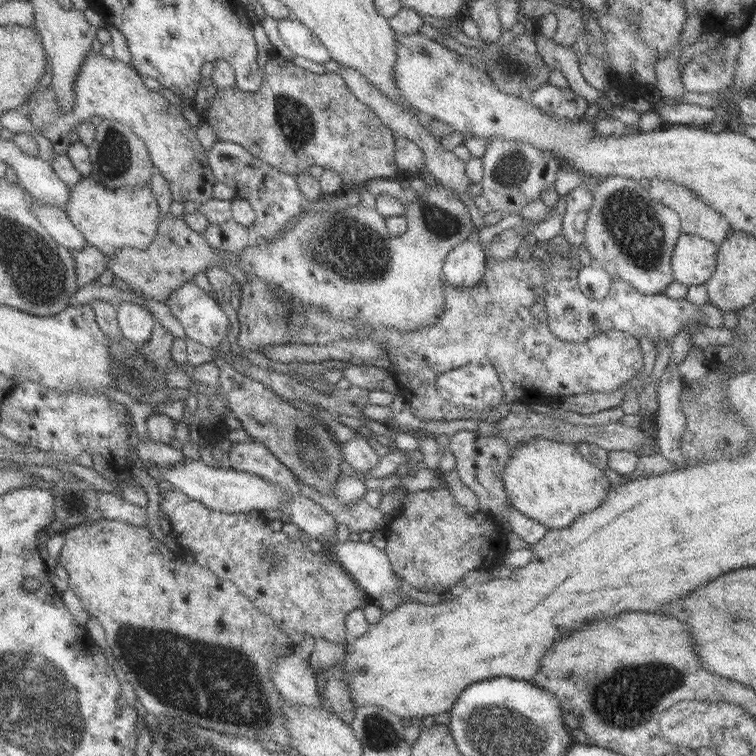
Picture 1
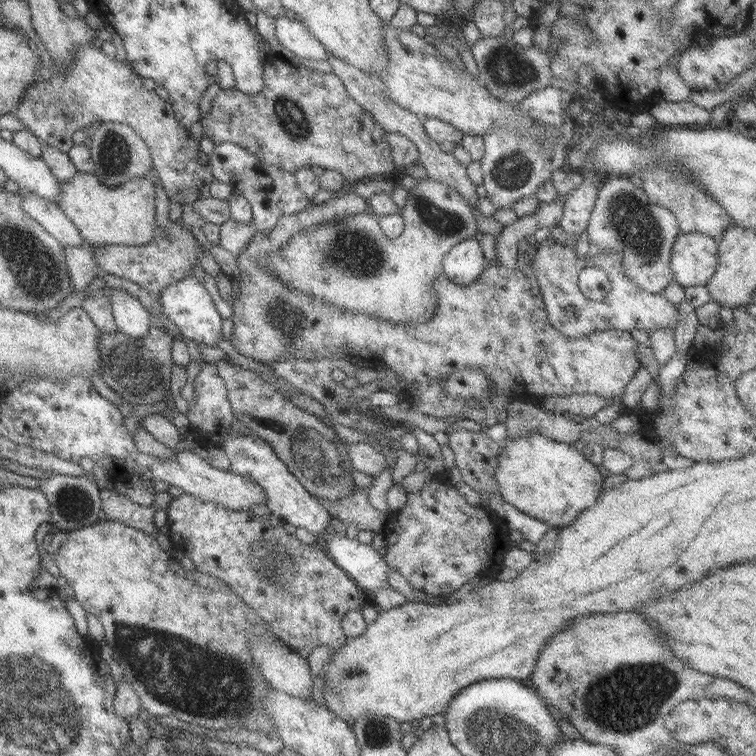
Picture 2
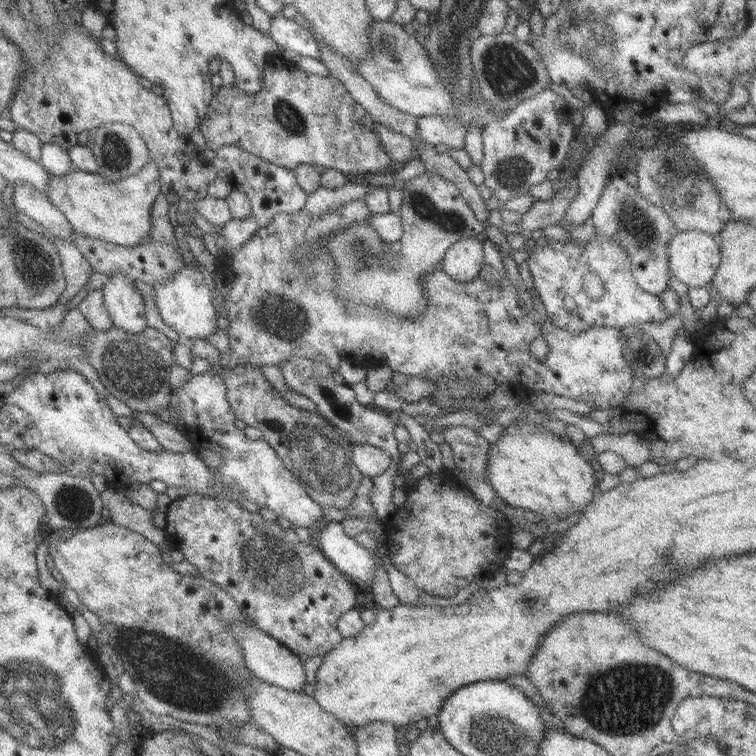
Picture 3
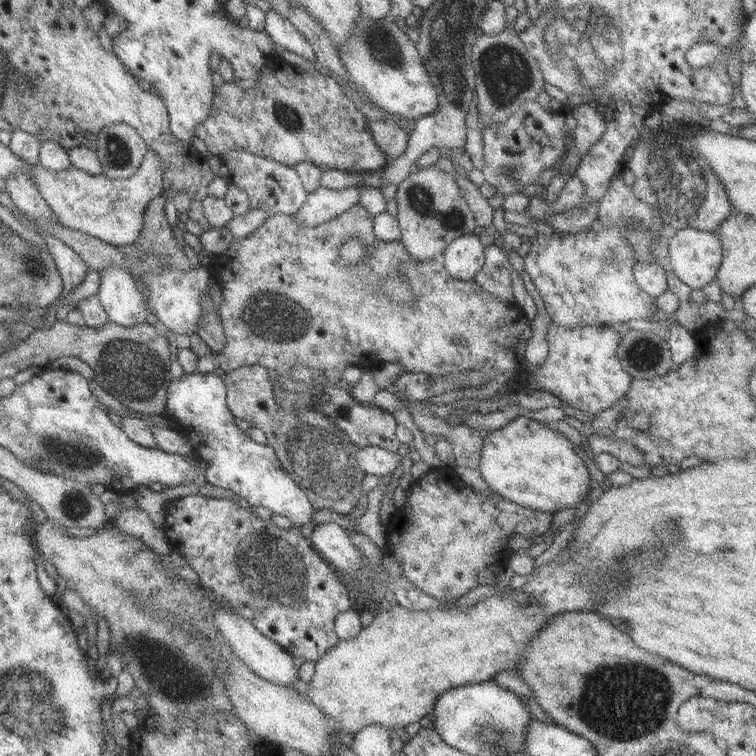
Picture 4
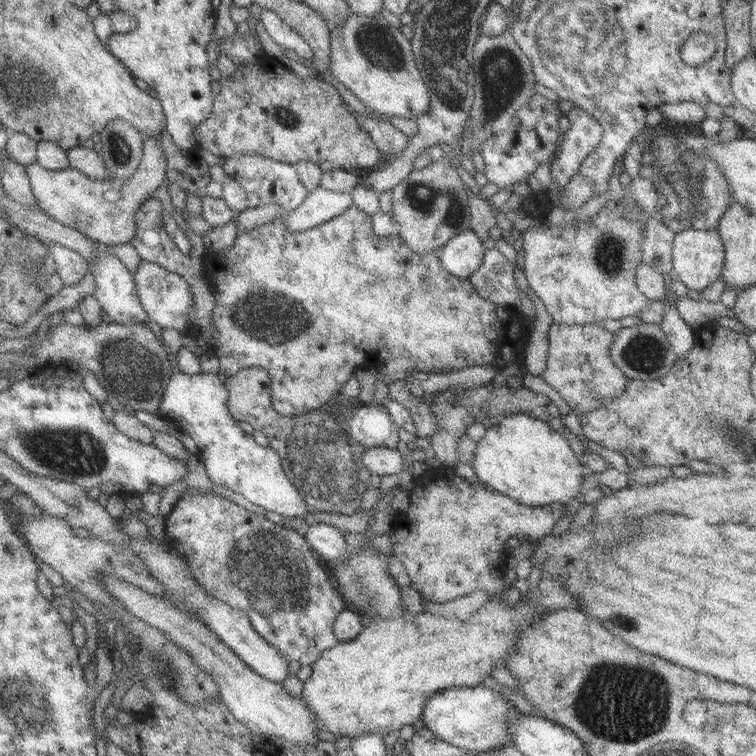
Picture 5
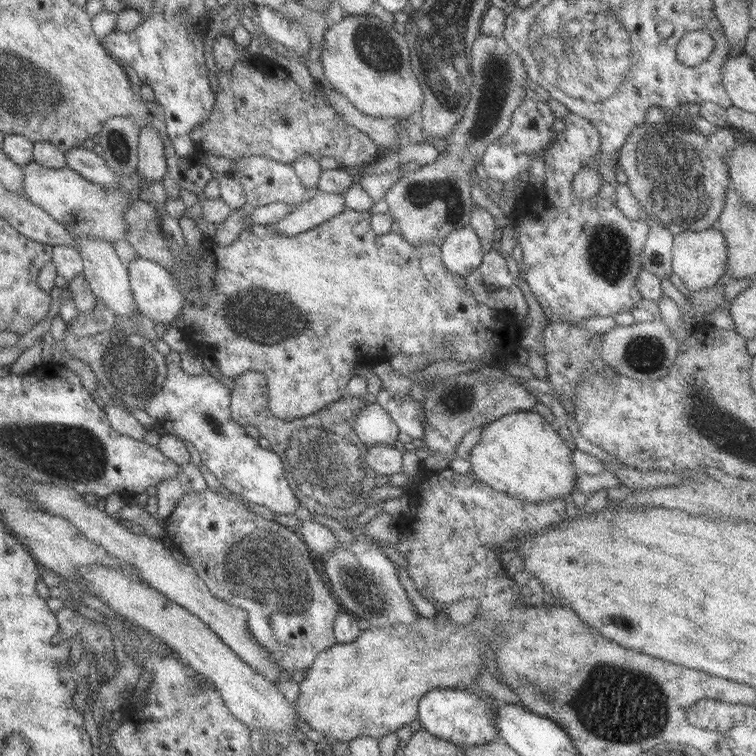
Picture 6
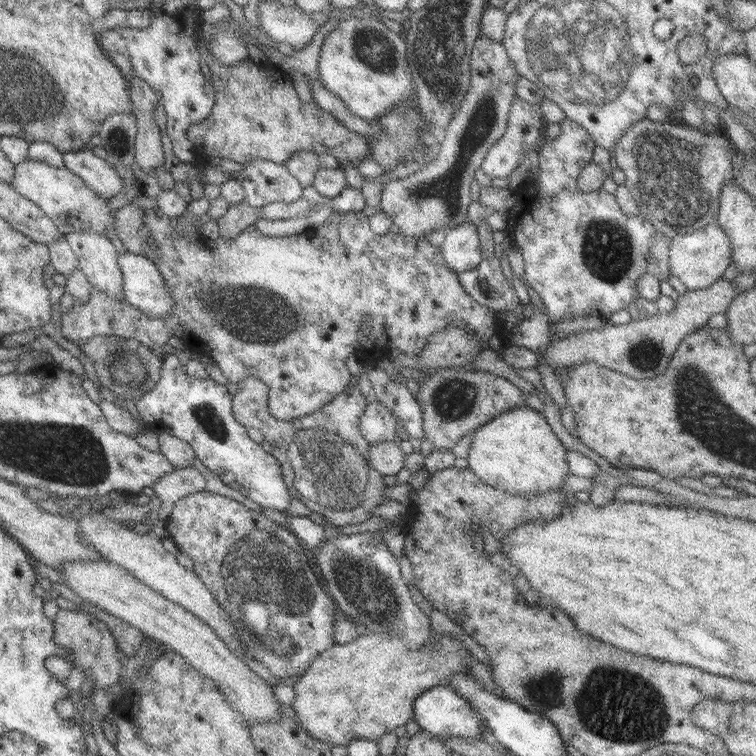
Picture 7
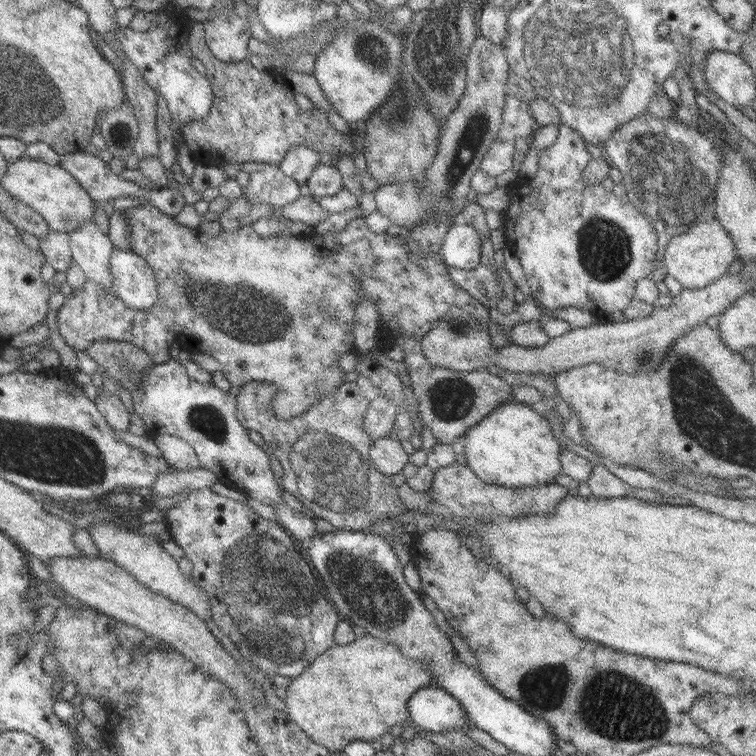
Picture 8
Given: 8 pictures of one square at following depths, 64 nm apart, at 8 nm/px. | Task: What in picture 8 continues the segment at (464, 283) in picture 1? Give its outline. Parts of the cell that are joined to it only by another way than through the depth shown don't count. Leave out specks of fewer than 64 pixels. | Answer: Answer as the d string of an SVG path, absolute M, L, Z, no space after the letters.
M455 222L442 240L440 255L454 268L472 270L481 264L482 243L480 233L465 222Z

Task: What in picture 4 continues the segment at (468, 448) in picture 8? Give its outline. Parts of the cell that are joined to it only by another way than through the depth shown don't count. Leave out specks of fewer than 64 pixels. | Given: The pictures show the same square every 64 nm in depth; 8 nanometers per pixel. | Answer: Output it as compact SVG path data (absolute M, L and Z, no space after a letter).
M528 416L514 418L500 429L489 431L487 437L483 439L478 470L492 491L520 506L552 514L567 506L578 506L595 486L584 461L574 451L573 443L554 426L541 424Z

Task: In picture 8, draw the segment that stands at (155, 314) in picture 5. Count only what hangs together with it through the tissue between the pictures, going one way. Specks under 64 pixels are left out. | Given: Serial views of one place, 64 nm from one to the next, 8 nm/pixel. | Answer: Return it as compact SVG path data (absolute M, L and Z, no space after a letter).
M113 247L109 256L109 271L113 278L111 288L113 288L119 299L123 301L125 308L135 312L152 310L152 306L156 304L159 297L158 285L154 271L150 268L145 258L138 256L131 250L125 251L124 249Z

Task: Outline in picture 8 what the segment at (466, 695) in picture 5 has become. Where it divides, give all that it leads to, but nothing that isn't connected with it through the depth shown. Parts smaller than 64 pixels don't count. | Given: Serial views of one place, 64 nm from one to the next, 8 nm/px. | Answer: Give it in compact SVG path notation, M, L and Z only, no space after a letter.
M427 684L407 700L409 719L430 732L461 729L469 718L460 703L443 688Z

